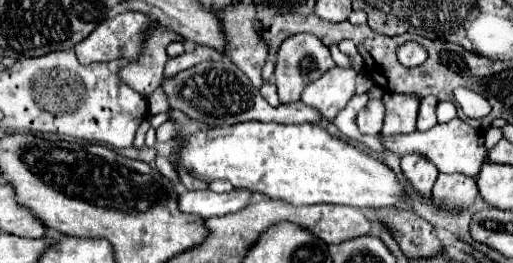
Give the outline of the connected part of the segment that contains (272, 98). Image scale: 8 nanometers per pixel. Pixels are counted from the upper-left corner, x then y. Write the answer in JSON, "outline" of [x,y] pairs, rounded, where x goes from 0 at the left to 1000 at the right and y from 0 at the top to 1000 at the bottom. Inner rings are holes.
{"outline":[[[519,316],[511,338],[507,338],[511,369],[530,399],[530,407],[542,407],[546,384],[542,384],[542,354],[538,354],[538,323],[534,316]]]}

